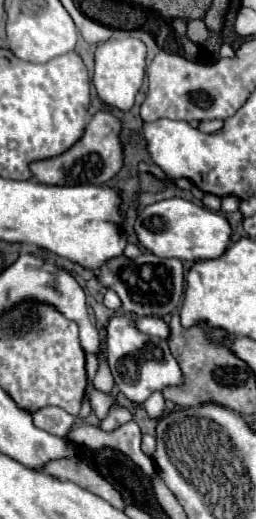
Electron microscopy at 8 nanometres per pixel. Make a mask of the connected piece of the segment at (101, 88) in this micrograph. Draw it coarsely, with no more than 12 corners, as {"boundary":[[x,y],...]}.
{"boundary":[[107,40],[93,82],[109,106],[129,110],[145,80],[145,44]]}

